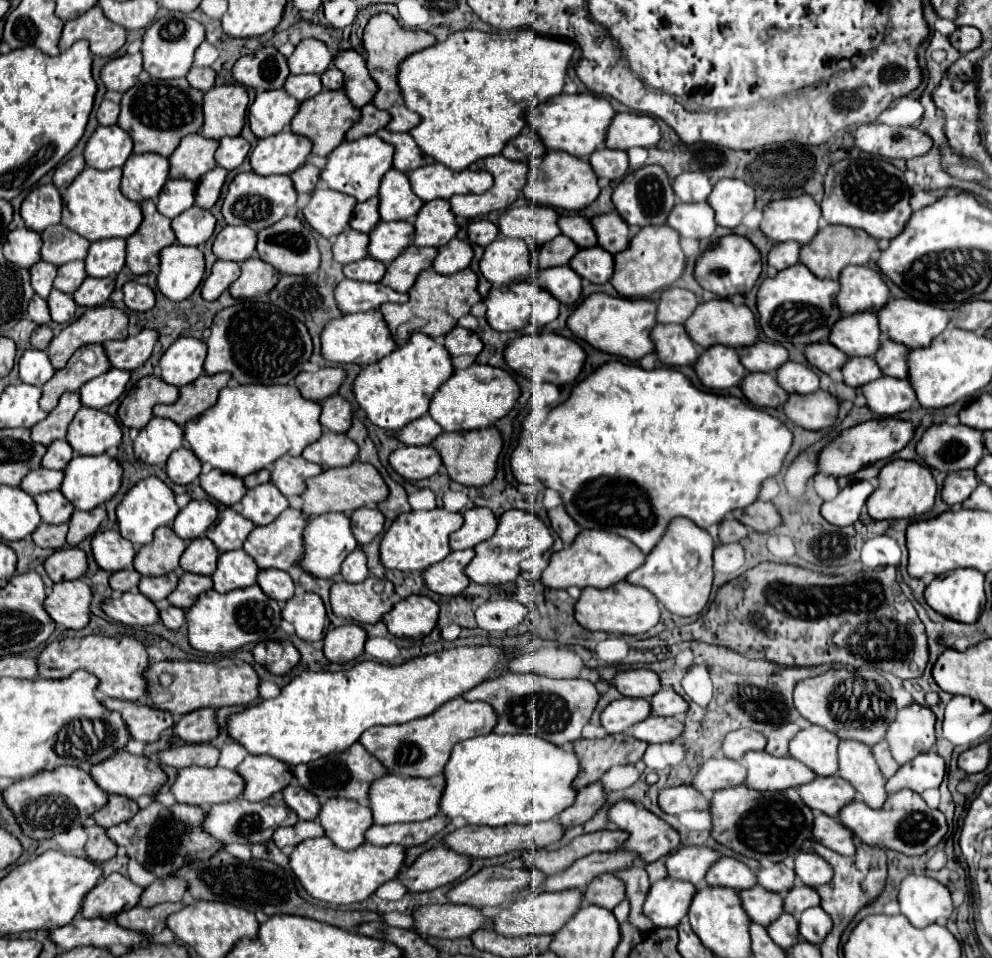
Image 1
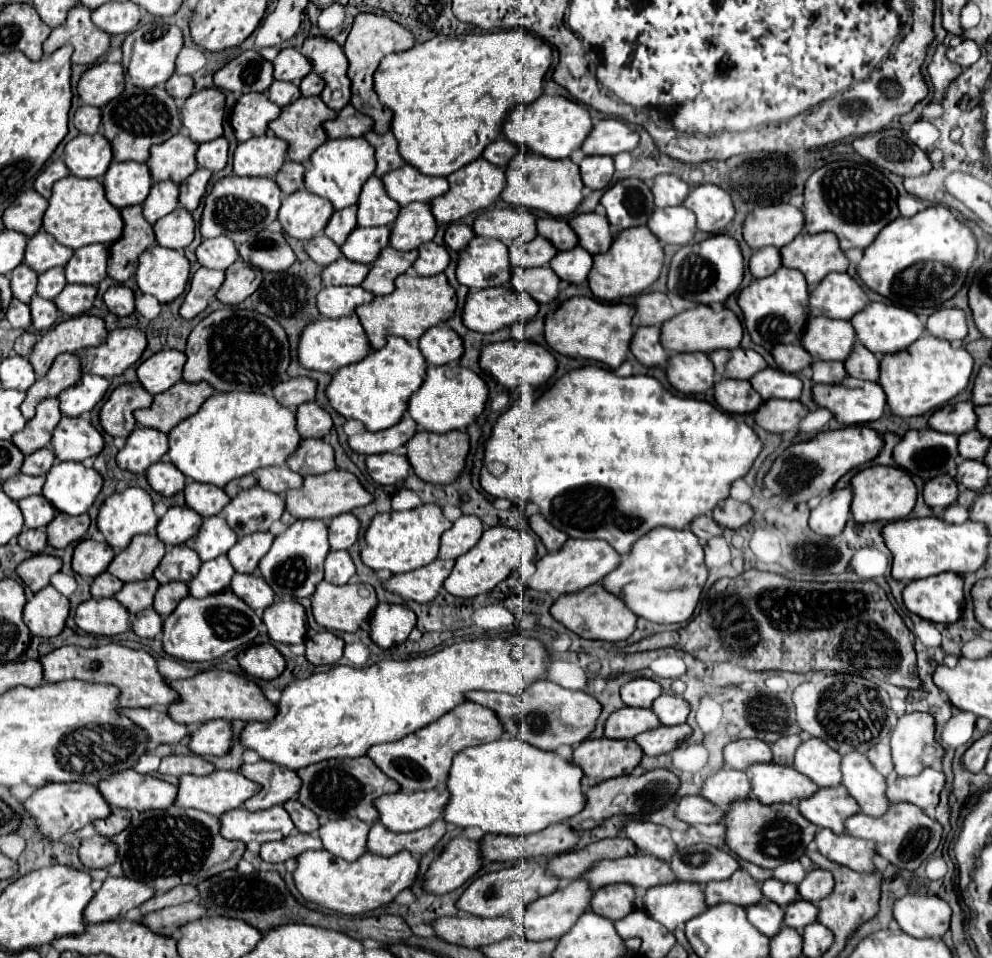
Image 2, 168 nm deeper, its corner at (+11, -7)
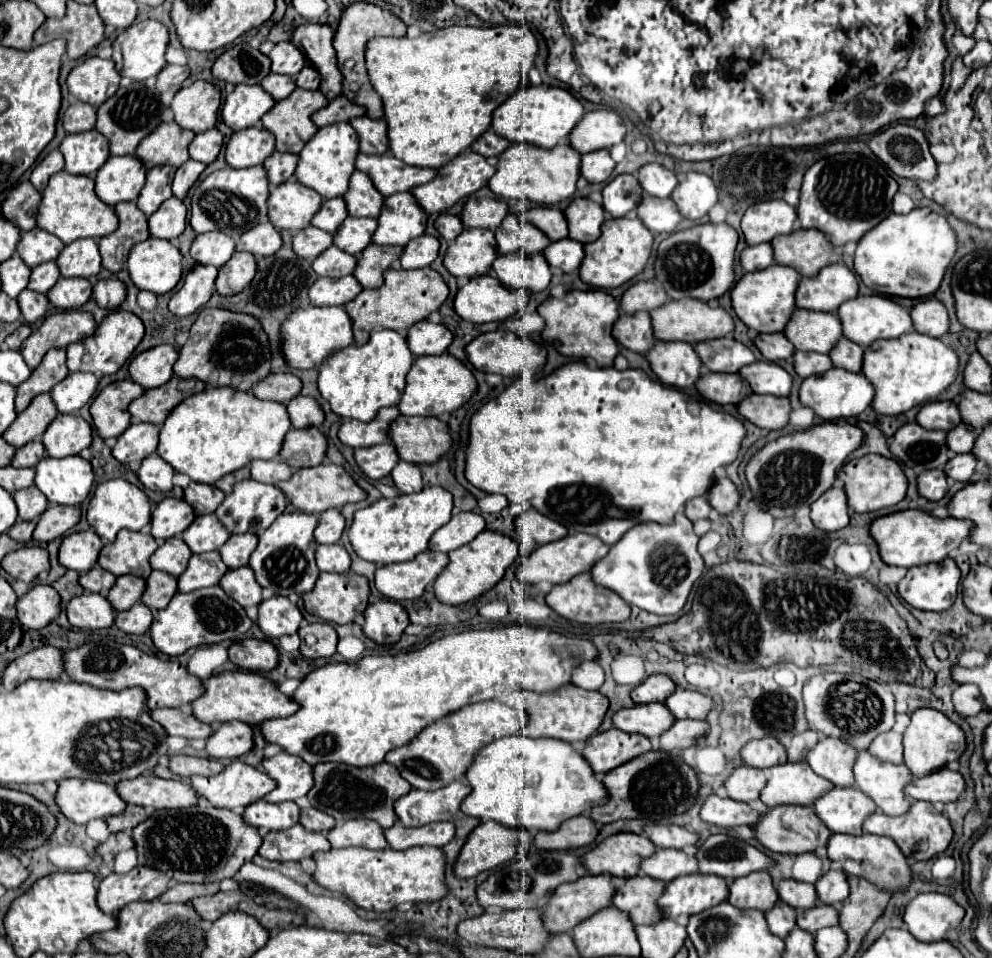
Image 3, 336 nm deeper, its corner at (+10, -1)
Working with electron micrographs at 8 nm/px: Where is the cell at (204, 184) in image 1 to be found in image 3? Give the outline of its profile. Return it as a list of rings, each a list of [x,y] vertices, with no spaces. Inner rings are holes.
[[[188,159],[184,165],[180,165],[178,171],[176,171],[176,177],[174,177],[174,181],[172,181],[174,197],[184,199],[186,193],[188,193],[188,189],[196,183],[196,179],[200,177],[200,173],[202,173],[204,169],[206,169],[204,163],[192,161],[192,159]]]

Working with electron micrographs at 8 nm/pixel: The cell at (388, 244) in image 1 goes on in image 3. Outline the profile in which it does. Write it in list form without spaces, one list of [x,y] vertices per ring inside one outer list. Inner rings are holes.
[[[346,217],[334,233],[334,245],[358,257],[362,249],[366,249],[366,245],[370,243],[370,237],[374,235],[376,227],[378,223],[372,217]]]

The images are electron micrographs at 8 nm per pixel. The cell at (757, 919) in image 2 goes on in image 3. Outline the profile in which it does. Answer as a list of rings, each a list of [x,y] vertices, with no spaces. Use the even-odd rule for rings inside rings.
[[[778,901],[778,905],[774,905],[770,913],[766,913],[766,921],[774,935],[778,935],[780,939],[786,939],[788,933],[796,927],[796,909],[786,905],[784,901]]]

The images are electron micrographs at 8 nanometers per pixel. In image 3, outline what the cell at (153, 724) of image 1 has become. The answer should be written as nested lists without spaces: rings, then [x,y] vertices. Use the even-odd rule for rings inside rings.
[[[156,709],[150,711],[154,721],[158,721],[168,735],[180,735],[186,739],[208,739],[212,735],[212,725],[198,721],[192,713],[184,713],[182,709]]]

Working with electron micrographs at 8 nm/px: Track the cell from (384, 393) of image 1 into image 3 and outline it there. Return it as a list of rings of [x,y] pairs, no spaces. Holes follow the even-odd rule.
[[[374,329],[370,333],[368,343],[364,345],[348,345],[346,349],[338,349],[330,353],[318,367],[318,389],[320,395],[330,403],[330,409],[338,417],[346,419],[358,419],[358,421],[370,421],[374,419],[374,413],[378,413],[380,407],[392,407],[398,405],[398,397],[402,395],[406,373],[412,367],[412,353],[406,345],[406,339],[396,333],[396,331],[386,331],[386,329]]]

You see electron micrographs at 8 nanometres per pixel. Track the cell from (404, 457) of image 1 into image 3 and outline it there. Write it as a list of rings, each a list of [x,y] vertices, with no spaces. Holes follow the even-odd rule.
[[[378,443],[372,447],[362,447],[354,451],[354,459],[364,475],[370,479],[382,479],[394,469],[394,465],[400,461],[394,445],[390,443]]]

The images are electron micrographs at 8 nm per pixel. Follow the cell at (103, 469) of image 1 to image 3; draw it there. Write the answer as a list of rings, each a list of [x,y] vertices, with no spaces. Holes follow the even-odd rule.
[[[80,455],[66,459],[44,457],[36,465],[34,485],[52,505],[80,505],[92,489],[92,467]]]

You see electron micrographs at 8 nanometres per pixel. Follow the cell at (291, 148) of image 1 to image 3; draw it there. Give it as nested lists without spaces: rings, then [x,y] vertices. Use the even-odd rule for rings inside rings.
[[[248,127],[234,131],[226,145],[226,163],[234,169],[262,165],[274,151],[274,137],[264,127]]]

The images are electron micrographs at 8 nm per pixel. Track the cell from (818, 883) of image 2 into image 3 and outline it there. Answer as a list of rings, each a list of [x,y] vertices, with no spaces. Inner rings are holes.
[[[832,867],[816,881],[816,893],[818,893],[818,901],[826,905],[840,905],[850,895],[846,873],[842,873],[842,869],[838,867]]]

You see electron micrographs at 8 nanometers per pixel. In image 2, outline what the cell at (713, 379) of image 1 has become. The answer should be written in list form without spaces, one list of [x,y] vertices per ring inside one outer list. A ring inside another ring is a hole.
[[[673,353],[667,367],[667,379],[679,393],[697,395],[713,389],[715,367],[705,353]]]

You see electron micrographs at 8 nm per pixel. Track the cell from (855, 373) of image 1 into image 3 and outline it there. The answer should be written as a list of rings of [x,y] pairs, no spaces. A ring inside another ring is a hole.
[[[802,351],[794,353],[794,371],[802,379],[806,379],[810,375],[826,373],[828,369],[832,369],[832,361],[830,361],[828,355],[822,355],[822,353],[802,353]]]

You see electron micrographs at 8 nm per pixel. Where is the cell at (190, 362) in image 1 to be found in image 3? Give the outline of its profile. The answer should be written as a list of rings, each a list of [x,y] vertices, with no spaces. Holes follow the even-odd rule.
[[[158,345],[130,361],[128,373],[134,383],[142,385],[144,389],[162,387],[172,375],[172,367],[178,359],[178,351],[172,345]]]

